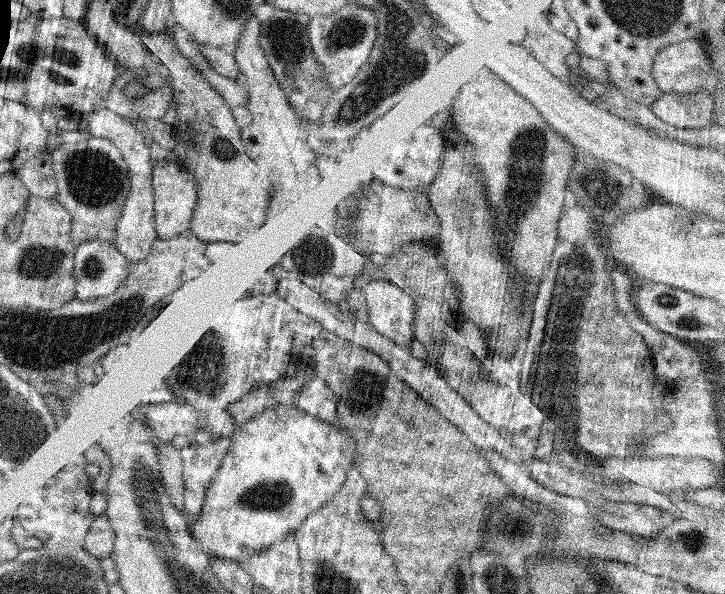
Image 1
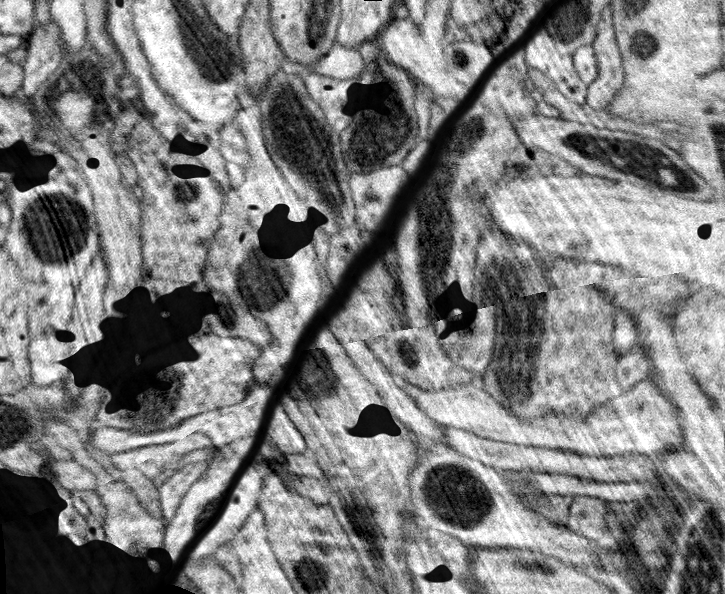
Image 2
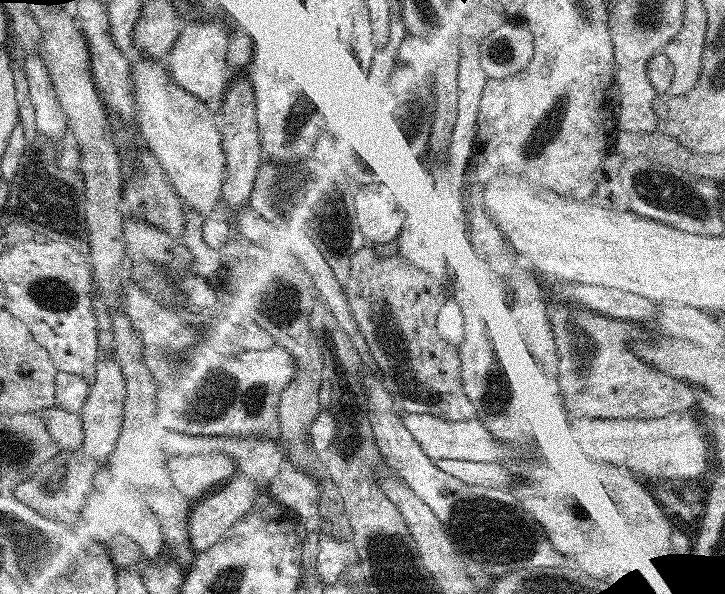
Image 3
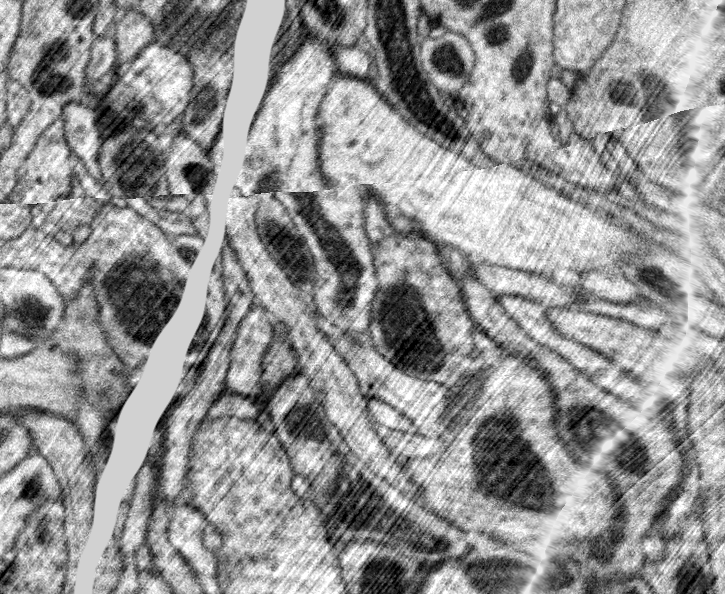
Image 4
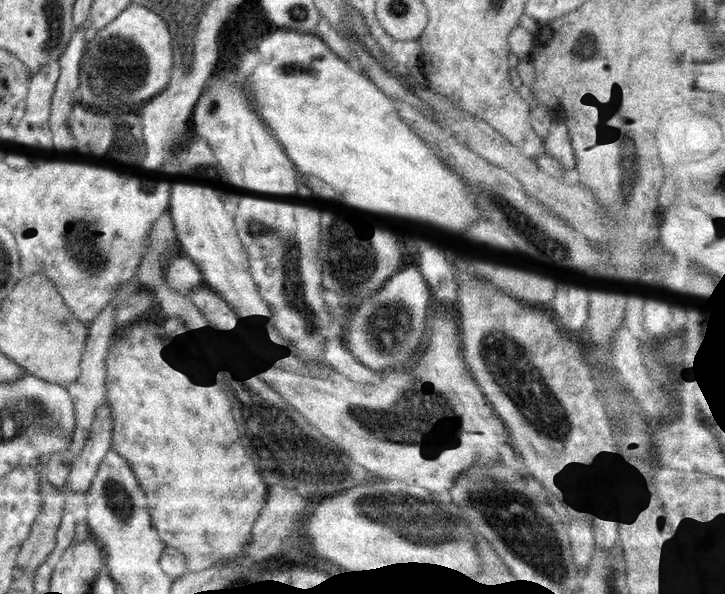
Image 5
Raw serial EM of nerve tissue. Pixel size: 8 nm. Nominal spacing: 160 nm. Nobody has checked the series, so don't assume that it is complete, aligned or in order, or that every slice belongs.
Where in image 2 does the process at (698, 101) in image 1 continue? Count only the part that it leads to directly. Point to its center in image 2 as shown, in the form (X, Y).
(610, 65)

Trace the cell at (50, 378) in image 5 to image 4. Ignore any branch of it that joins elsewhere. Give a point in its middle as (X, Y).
(77, 360)

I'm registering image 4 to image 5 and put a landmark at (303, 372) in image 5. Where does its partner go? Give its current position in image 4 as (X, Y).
(374, 442)

